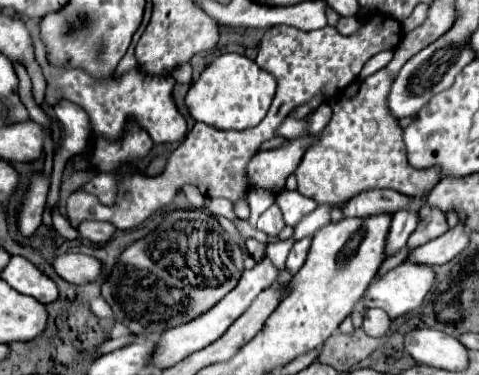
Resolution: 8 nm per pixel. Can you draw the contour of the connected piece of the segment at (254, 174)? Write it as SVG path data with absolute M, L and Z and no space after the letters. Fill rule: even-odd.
M310 135L286 139L280 147L256 153L246 165L246 179L250 187L260 187L272 193L280 193L288 175L292 175L302 161L306 147L312 143Z

